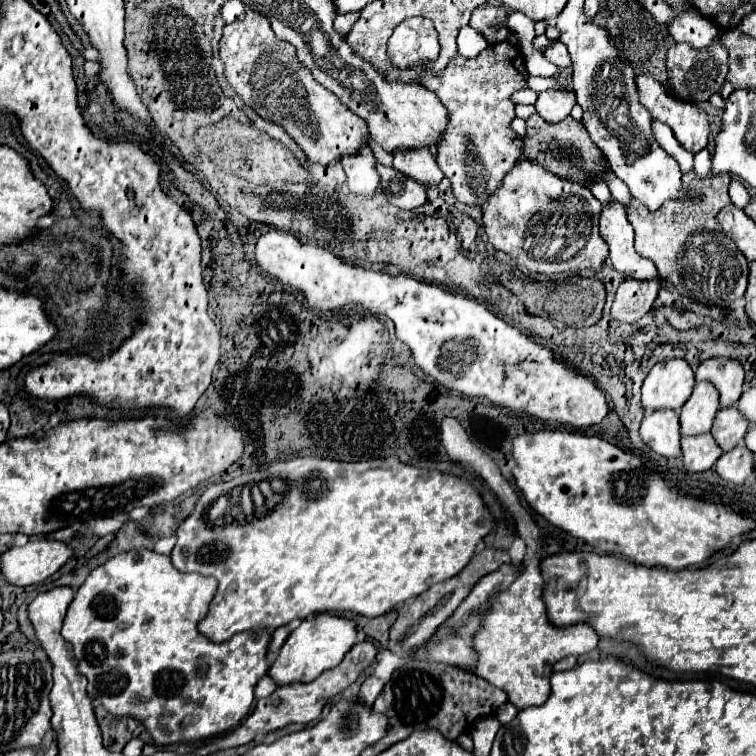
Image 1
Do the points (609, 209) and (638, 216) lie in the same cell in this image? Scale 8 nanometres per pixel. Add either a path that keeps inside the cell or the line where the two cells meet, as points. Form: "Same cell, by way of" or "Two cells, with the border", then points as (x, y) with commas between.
Two cells, with the border (626, 205), (627, 219), (634, 229), (635, 251), (641, 257), (650, 259), (655, 264), (660, 278)

